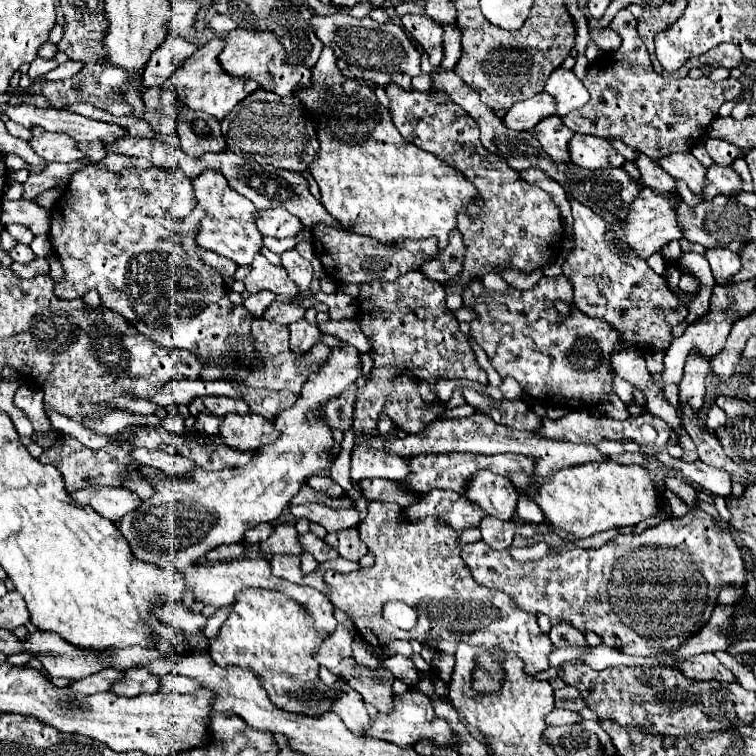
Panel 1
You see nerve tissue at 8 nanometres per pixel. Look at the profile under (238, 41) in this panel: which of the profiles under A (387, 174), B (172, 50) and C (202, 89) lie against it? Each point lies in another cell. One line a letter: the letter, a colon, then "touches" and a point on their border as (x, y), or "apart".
A: touches (305, 87)
B: apart
C: touches (228, 73)

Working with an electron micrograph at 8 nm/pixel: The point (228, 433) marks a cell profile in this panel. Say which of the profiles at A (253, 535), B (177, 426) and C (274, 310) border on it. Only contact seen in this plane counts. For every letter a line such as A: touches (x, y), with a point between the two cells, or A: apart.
A: apart
B: apart
C: apart

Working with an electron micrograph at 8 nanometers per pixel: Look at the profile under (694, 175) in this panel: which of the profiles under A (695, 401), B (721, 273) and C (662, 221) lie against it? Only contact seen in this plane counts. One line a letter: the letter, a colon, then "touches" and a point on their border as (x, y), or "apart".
A: apart
B: apart
C: apart

